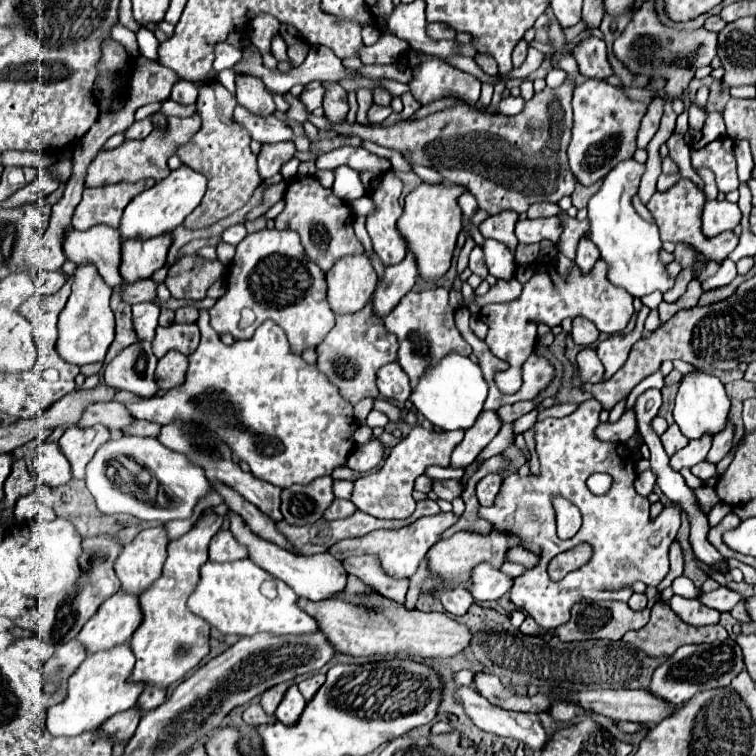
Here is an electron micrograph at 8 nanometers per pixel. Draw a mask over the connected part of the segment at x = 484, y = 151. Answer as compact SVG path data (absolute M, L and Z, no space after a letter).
M567 77L567 81L559 89L543 89L541 93L535 93L531 101L527 101L525 109L519 115L507 117L507 115L483 115L471 107L465 105L453 105L439 113L433 113L421 121L401 121L391 127L379 127L379 125L359 125L359 123L332 124L325 117L317 117L307 113L298 97L290 92L283 95L290 105L286 115L300 123L309 121L318 129L334 130L339 134L359 135L361 139L373 141L377 145L383 145L397 153L411 155L411 161L417 165L425 165L441 173L449 183L461 185L467 191L471 191L483 211L489 215L495 215L503 209L513 209L517 213L525 213L531 203L549 201L557 203L561 197L571 195L577 177L569 169L567 159L567 145L571 141L571 127L573 127L573 111L571 111L571 93L573 93L573 79Z

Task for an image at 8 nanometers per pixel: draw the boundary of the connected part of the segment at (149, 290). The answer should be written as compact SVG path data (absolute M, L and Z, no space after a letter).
M145 279L145 281L135 283L135 285L123 283L121 295L123 295L123 301L127 301L131 305L141 303L141 301L153 301L153 299L157 299L157 287L159 287L159 283L153 279Z

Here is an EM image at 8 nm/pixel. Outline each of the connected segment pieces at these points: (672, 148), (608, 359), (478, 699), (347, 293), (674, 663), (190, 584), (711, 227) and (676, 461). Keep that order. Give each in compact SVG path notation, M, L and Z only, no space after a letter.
M678 133L673 135L666 142L669 149L669 156L675 163L677 163L681 176L683 178L691 179L701 190L703 190L703 181L701 177L691 166L690 150L684 147L684 137Z
M643 305L641 311L637 313L637 325L629 335L611 335L597 345L597 355L599 355L601 363L605 365L605 379L609 379L627 361L631 345L639 337L643 337L643 329L645 329L643 325L645 325L647 313L649 313L649 307Z
M457 687L455 693L453 693L455 701L465 709L465 713L469 715L469 719L483 731L487 733L495 733L495 735L501 735L501 737L511 737L515 741L521 741L525 743L527 747L531 747L535 753L541 753L543 747L547 745L547 735L539 723L539 719L533 715L533 713L517 713L517 711L507 711L507 709L501 709L497 705L491 705L485 697L481 697L473 687Z
M349 255L339 259L327 273L327 301L335 315L351 315L361 311L375 287L377 273L367 255Z
M727 639L721 643L707 643L707 645L683 645L661 667L657 667L649 691L653 691L653 695L669 699L671 703L681 705L701 691L727 687L743 669L745 669L743 651L735 643L735 639Z
M207 515L181 539L171 541L167 547L167 561L161 579L153 583L149 591L139 595L143 621L129 641L129 647L137 659L129 679L131 683L167 689L171 683L183 679L185 673L197 667L199 661L209 653L209 623L189 611L187 599L199 583L199 567L207 561L209 541L219 531L221 523L221 517Z
M728 200L705 202L703 208L703 233L707 237L734 230L740 224L741 212L737 203Z
M703 435L699 439L693 439L689 441L689 445L685 449L681 449L679 453L675 453L671 457L671 467L675 471L681 471L683 467L693 467L701 461L705 461L707 453L709 453L709 447L711 447L711 435Z

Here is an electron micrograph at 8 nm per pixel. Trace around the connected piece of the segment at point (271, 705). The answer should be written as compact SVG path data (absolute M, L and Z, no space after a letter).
M281 683L281 685L275 685L275 687L267 689L267 691L261 695L261 701L259 701L259 703L261 703L261 707L263 707L263 711L265 711L267 715L273 715L273 713L275 713L275 709L277 709L283 693L287 691L287 687L289 687L289 683Z

